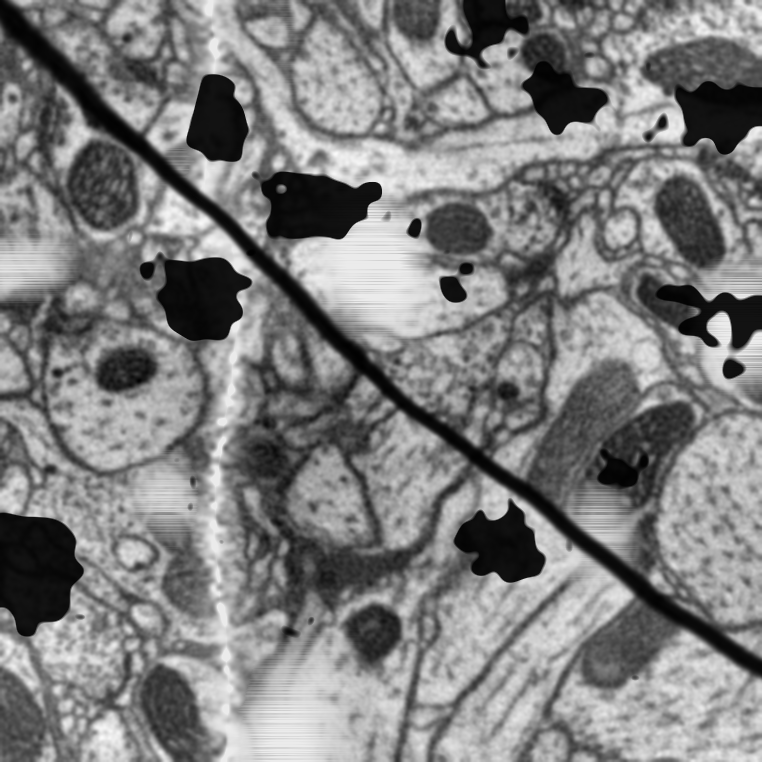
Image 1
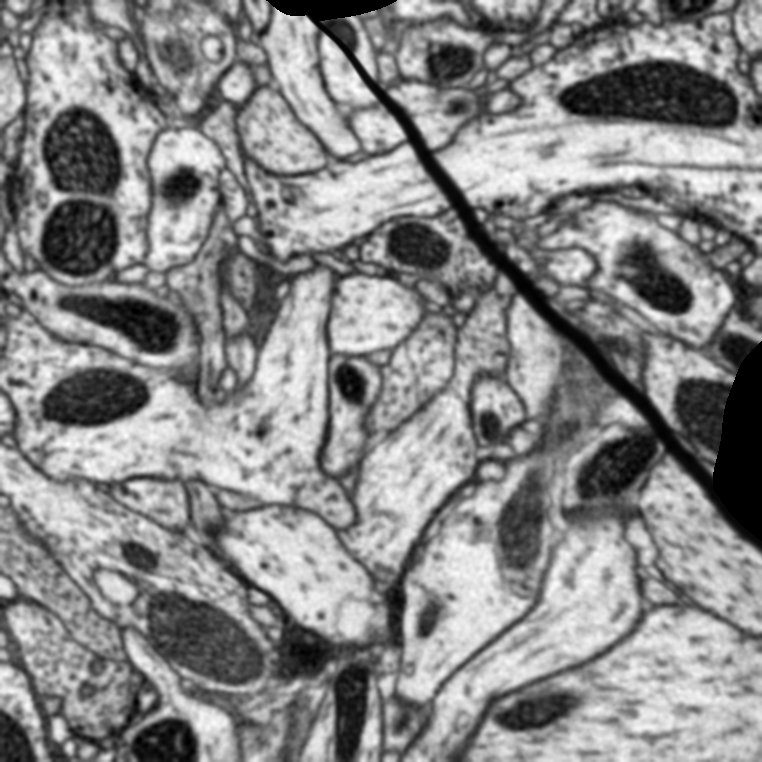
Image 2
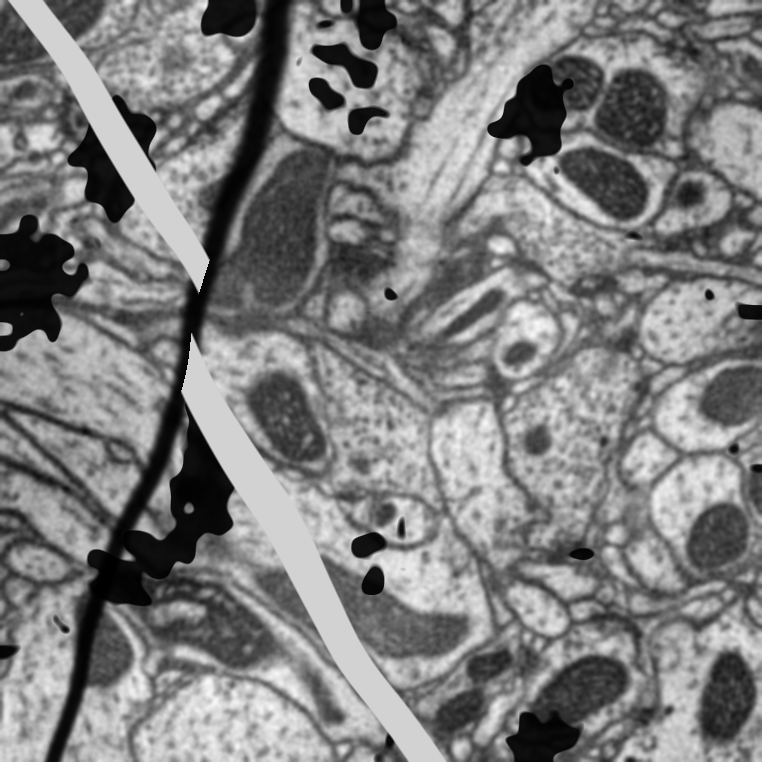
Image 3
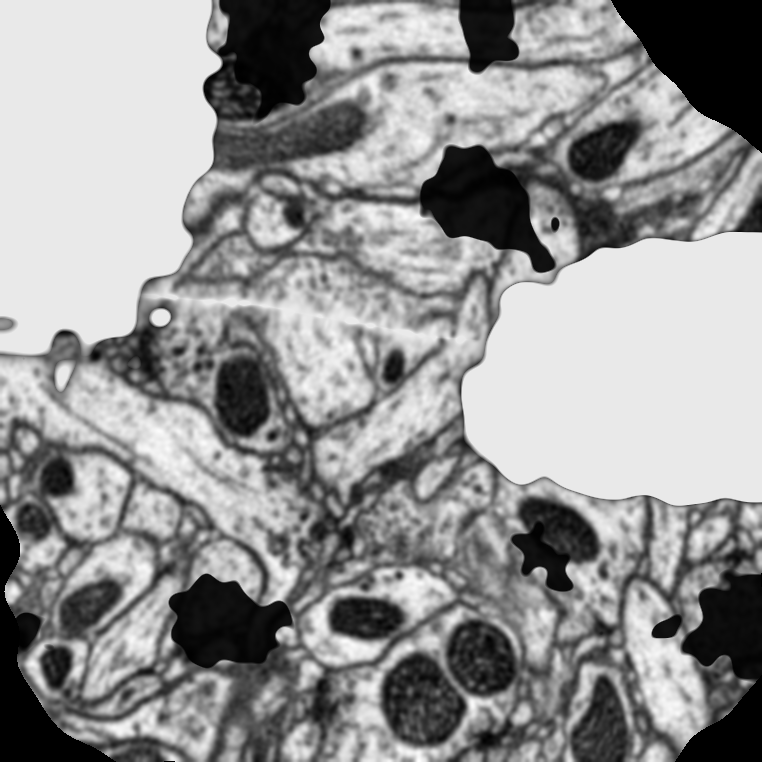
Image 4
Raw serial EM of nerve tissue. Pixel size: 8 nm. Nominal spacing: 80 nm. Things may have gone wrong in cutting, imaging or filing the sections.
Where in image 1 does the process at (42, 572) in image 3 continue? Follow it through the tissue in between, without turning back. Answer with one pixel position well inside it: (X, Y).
(549, 749)

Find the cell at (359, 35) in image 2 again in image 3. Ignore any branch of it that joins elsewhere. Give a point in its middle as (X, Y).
(705, 411)

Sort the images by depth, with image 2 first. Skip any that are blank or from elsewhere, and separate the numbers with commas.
2, 4, 1, 3

